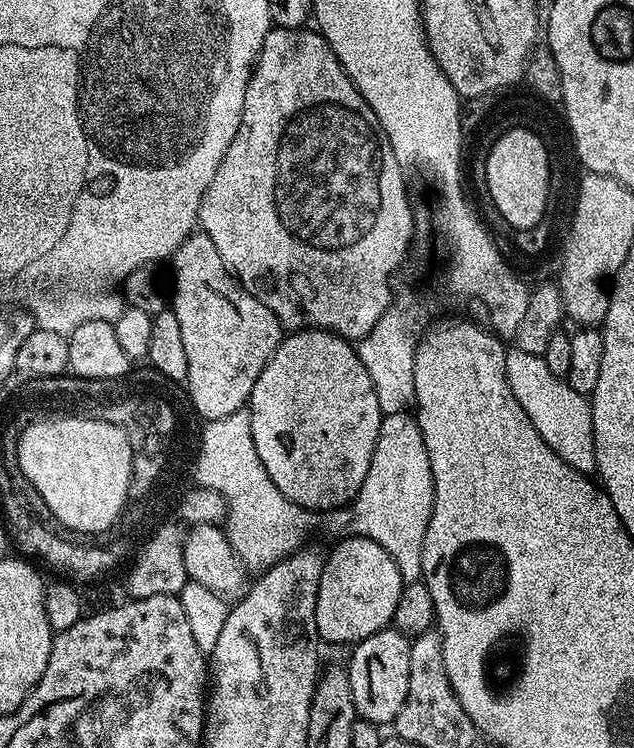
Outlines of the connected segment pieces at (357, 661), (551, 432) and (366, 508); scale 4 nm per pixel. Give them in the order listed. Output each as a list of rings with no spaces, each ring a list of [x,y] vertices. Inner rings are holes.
[[[391,626],[383,628],[381,632],[370,634],[370,638],[361,640],[351,649],[352,657],[346,661],[346,667],[350,678],[350,694],[354,698],[354,706],[359,719],[381,726],[391,725],[395,721],[396,715],[402,710],[402,702],[406,702],[406,690],[410,690],[411,649],[412,640]]]
[[[516,348],[506,350],[506,382],[518,398],[518,406],[526,410],[526,418],[534,422],[534,430],[542,434],[542,442],[562,458],[574,470],[585,474],[596,471],[594,454],[594,422],[592,421],[592,402],[589,397],[578,394],[568,385],[563,376],[556,376],[550,366],[546,366],[543,355],[528,354]]]
[[[399,412],[398,414],[390,414],[389,416],[381,415],[380,429],[378,430],[378,442],[374,446],[374,454],[370,462],[370,470],[366,474],[366,478],[362,482],[362,486],[358,490],[355,500],[351,504],[329,511],[328,516],[324,520],[324,524],[332,532],[337,532],[337,537],[345,536],[361,536],[362,538],[370,538],[374,542],[378,542],[378,546],[382,546],[382,550],[386,550],[386,554],[390,554],[390,558],[394,558],[394,562],[398,566],[398,570],[402,574],[405,584],[415,584],[423,577],[422,570],[422,542],[426,542],[426,526],[430,526],[430,514],[434,506],[434,474],[430,470],[430,454],[426,454],[426,442],[422,438],[422,430],[418,426],[415,415],[408,412]]]

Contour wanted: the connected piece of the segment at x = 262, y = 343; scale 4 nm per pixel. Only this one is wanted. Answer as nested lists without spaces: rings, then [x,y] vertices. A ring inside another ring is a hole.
[[[193,230],[178,246],[178,250],[170,257],[170,311],[178,318],[179,333],[186,350],[186,387],[192,399],[192,408],[207,422],[226,418],[226,414],[234,414],[234,410],[245,407],[252,399],[254,382],[258,382],[258,374],[270,362],[274,350],[278,350],[282,339],[282,329],[278,318],[241,286],[232,271],[222,262],[222,254],[210,242],[204,232]]]

